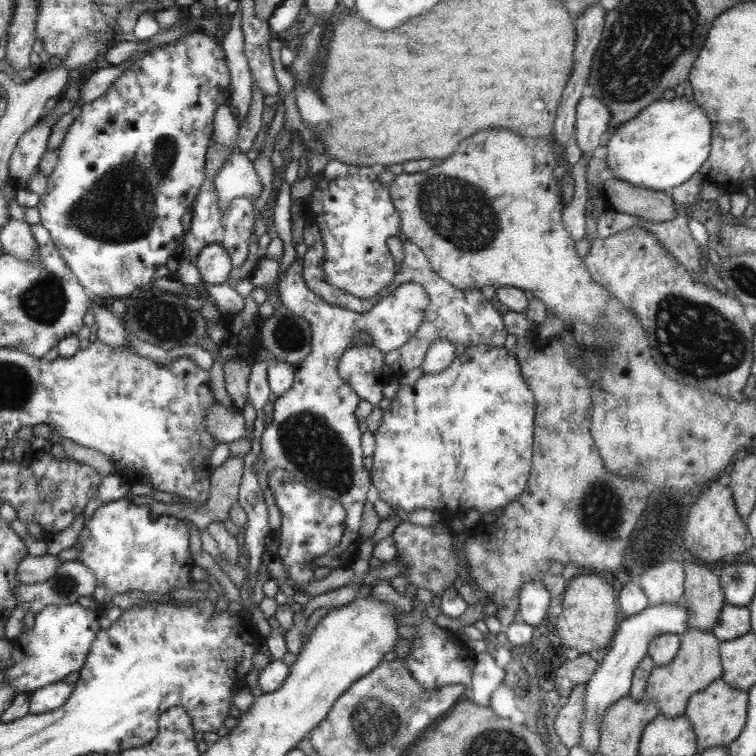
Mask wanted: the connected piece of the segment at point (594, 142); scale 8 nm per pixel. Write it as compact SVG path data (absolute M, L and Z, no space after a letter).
M581 97L577 101L574 118L574 138L579 150L587 161L597 146L601 145L607 134L612 118L608 107L597 97Z

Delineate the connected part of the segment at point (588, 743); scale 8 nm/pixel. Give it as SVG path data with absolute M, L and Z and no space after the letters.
M659 604L648 606L645 610L631 616L624 616L621 624L617 627L616 635L610 640L608 654L603 657L601 666L592 674L592 678L585 683L585 710L583 718L583 732L580 732L580 743L587 754L595 754L599 751L600 725L609 704L613 704L622 696L628 694L632 684L633 671L637 664L647 654L648 644L656 636L661 634L679 635L689 626L689 610L685 604Z

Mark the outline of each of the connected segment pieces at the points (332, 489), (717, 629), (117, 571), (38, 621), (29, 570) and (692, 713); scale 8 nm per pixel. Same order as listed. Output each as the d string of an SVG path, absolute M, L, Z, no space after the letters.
M295 260L287 266L283 280L277 280L277 290L279 290L278 300L280 304L289 310L294 316L299 316L303 320L307 320L311 330L311 344L307 356L294 365L293 383L285 393L279 395L273 404L271 413L271 421L261 430L259 436L259 451L265 459L263 465L257 471L256 479L263 492L263 500L267 504L268 526L270 529L269 536L275 537L280 528L280 514L273 506L274 499L272 498L271 490L265 486L267 475L273 469L283 469L287 471L295 480L301 480L303 484L313 492L319 492L321 496L327 496L331 500L341 502L345 510L344 534L341 535L341 540L336 547L331 548L322 557L314 560L314 567L327 566L327 568L348 568L354 561L355 550L359 542L359 518L361 518L361 510L365 504L365 494L369 490L369 474L363 470L363 456L361 456L361 448L359 448L359 424L353 416L359 396L356 391L349 386L337 372L337 367L340 364L341 355L345 354L345 348L351 340L351 336L357 335L359 331L365 331L371 337L371 342L376 344L381 352L392 352L403 346L411 336L417 331L419 323L421 323L424 311L428 306L428 299L425 290L415 283L403 283L397 286L389 296L378 301L371 310L364 314L353 313L351 309L338 308L335 305L329 305L320 297L308 288L303 278L302 261Z
M725 603L720 610L720 616L711 627L710 633L725 642L747 634L751 630L750 612L748 606L733 606Z
M123 498L97 506L79 531L73 548L79 550L75 561L91 570L97 588L107 588L113 595L141 592L159 598L175 588L191 588L189 570L194 562L187 544L189 536L181 519L153 516L147 505L135 505Z
M77 602L63 606L39 606L35 613L34 627L25 629L19 637L11 640L15 646L11 660L15 663L6 669L6 674L13 688L17 688L17 693L32 694L44 686L63 681L69 672L79 671L84 666L92 640L99 630L95 622L102 616L103 610L99 604L94 611L83 608Z
M49 553L43 556L29 555L21 561L21 566L17 569L17 576L23 584L44 583L57 575L59 565L61 565L61 560L57 560L56 555Z
M720 678L713 680L703 690L692 694L685 707L684 716L692 724L696 732L697 753L712 747L727 747L744 731L747 720L748 692L741 688L733 688Z

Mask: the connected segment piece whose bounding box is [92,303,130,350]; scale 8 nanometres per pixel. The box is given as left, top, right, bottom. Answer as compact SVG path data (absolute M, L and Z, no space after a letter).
M95 303L92 310L95 318L94 323L97 325L97 330L95 330L96 338L103 341L109 348L117 348L117 350L130 348L127 337L125 337L124 327L116 316Z

